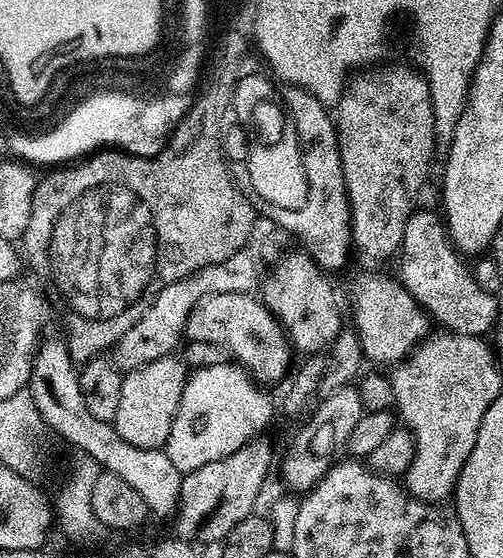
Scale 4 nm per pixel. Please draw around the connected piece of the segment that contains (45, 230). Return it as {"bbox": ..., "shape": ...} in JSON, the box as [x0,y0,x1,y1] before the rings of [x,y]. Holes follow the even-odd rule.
{"bbox":[24,100,256,362],"shape":[[[214,100],[202,112],[202,133],[195,135],[193,141],[182,152],[173,154],[159,154],[156,156],[132,156],[119,154],[114,150],[102,150],[73,166],[62,166],[51,176],[46,176],[34,185],[34,197],[32,198],[32,214],[28,218],[28,230],[24,237],[24,260],[44,283],[50,287],[51,297],[62,295],[66,303],[66,324],[70,329],[64,332],[66,345],[70,348],[70,357],[75,362],[85,362],[95,359],[105,350],[113,349],[117,340],[124,338],[132,326],[136,326],[138,319],[142,317],[144,306],[118,306],[116,292],[120,290],[124,278],[100,278],[100,264],[110,260],[100,260],[100,254],[92,254],[88,246],[96,244],[90,238],[100,234],[104,230],[106,218],[110,214],[128,214],[128,194],[120,190],[120,186],[132,186],[140,194],[144,202],[152,206],[156,212],[158,228],[160,228],[160,282],[156,278],[156,289],[148,290],[153,298],[164,286],[168,286],[177,280],[184,280],[196,270],[200,270],[209,264],[224,262],[224,258],[232,258],[236,250],[240,250],[248,242],[252,234],[252,226],[256,219],[256,211],[250,205],[251,197],[238,189],[236,181],[230,177],[230,168],[222,157],[222,115],[228,112],[228,104],[222,100]],[[100,206],[108,206],[108,216],[102,220]],[[96,220],[102,220],[104,224],[98,228]]]}

